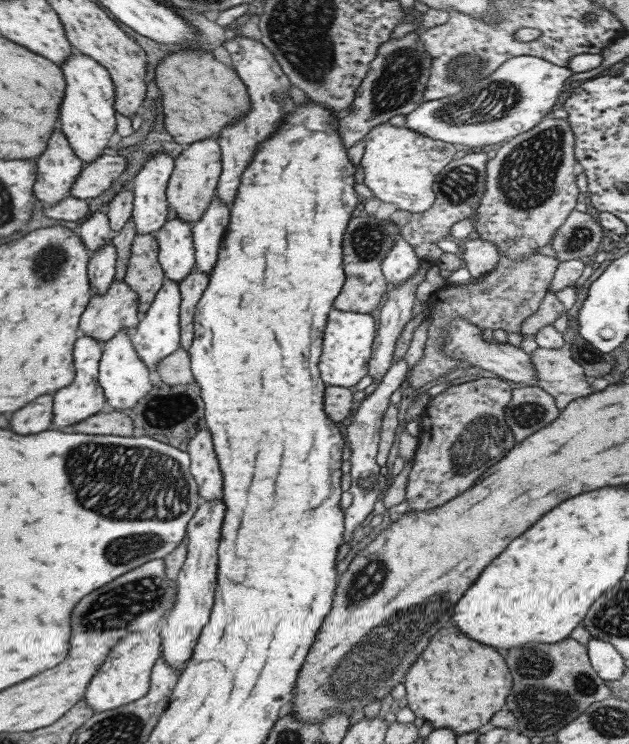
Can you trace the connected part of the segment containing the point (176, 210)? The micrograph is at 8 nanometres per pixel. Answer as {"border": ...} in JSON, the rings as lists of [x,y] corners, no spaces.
{"border":[[[199,140],[185,145],[174,158],[173,171],[166,185],[165,195],[169,213],[190,225],[197,222],[197,218],[201,218],[211,200],[216,198],[221,170],[220,148],[217,142]]]}

